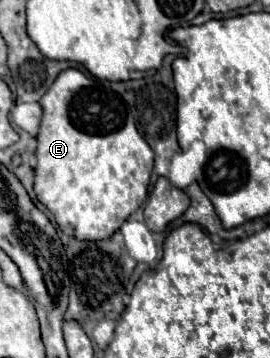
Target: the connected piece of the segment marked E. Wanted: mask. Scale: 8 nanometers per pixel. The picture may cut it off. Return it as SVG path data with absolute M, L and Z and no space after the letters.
M79 68L63 70L39 102L43 106L43 120L37 134L35 194L65 234L79 240L105 240L145 202L155 154L137 132L123 98Z

